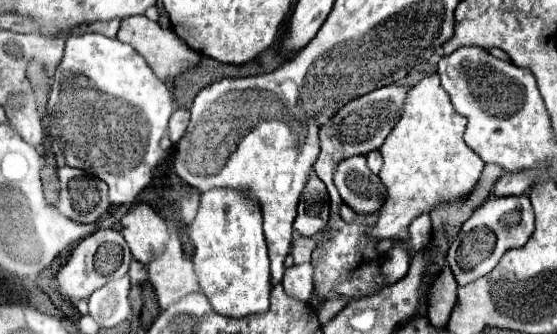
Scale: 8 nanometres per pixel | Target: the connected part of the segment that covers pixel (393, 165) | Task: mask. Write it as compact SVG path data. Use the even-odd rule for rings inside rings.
M436 73L424 77L418 85L414 85L408 91L402 117L398 119L398 123L386 137L384 145L380 147L380 153L384 159L380 179L386 187L386 205L380 209L378 223L370 229L370 237L374 237L374 239L406 237L406 229L414 221L414 217L420 217L422 213L428 215L438 205L450 205L450 203L464 201L472 193L486 163L464 143L462 135L466 129L466 123L468 123L466 117L462 117L456 109L452 109L452 101L444 93Z

